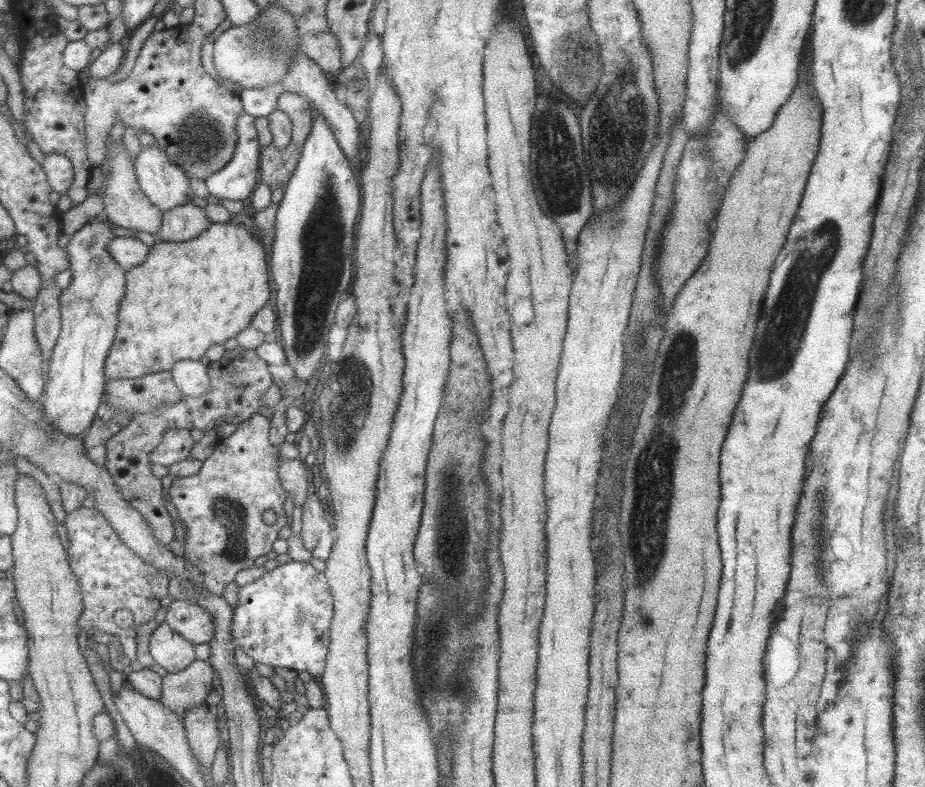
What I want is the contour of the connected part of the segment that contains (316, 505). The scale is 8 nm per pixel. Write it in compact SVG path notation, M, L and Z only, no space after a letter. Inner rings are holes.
M319 493L306 496L301 508L299 535L305 550L325 562L331 552L335 533L329 524L329 512L324 503L320 502Z

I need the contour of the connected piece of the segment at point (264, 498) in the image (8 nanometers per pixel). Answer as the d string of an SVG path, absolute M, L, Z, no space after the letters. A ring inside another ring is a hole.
M258 412L249 415L247 420L238 423L229 436L217 440L212 454L202 462L197 474L177 476L168 489L171 504L181 522L185 524L183 556L202 572L201 584L217 596L222 596L223 588L231 584L238 570L249 568L258 556L263 556L272 549L277 532L289 523L282 508L286 492L278 477L280 456L268 439L269 429L270 419L265 415ZM265 510L275 513L276 521L273 524L263 523L261 515Z

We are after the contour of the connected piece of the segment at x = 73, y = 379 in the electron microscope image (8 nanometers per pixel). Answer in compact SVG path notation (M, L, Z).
M101 215L85 222L71 236L65 248L71 280L70 285L59 294L60 333L53 347L51 359L47 361L47 368L44 369L46 384L40 400L48 423L66 435L83 435L88 424L91 424L93 420L96 408L101 404L106 386L103 366L116 333L119 301L125 295L125 271L115 263L107 248L113 239L115 239L115 234L111 232L111 223Z

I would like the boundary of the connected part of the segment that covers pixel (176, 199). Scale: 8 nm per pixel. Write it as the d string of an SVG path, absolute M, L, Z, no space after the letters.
M156 144L146 148L141 147L132 165L134 166L134 173L141 192L162 213L176 206L191 203L191 200L193 200L194 195L189 187L187 176L178 166L168 160L162 148L159 148Z

